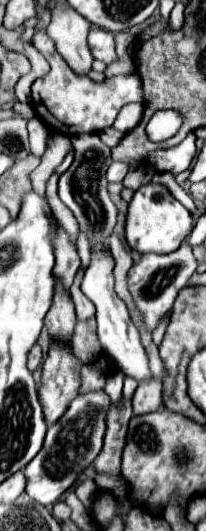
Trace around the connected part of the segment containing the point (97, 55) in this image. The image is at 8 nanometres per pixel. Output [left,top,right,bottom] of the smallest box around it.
[89,26,117,64]

